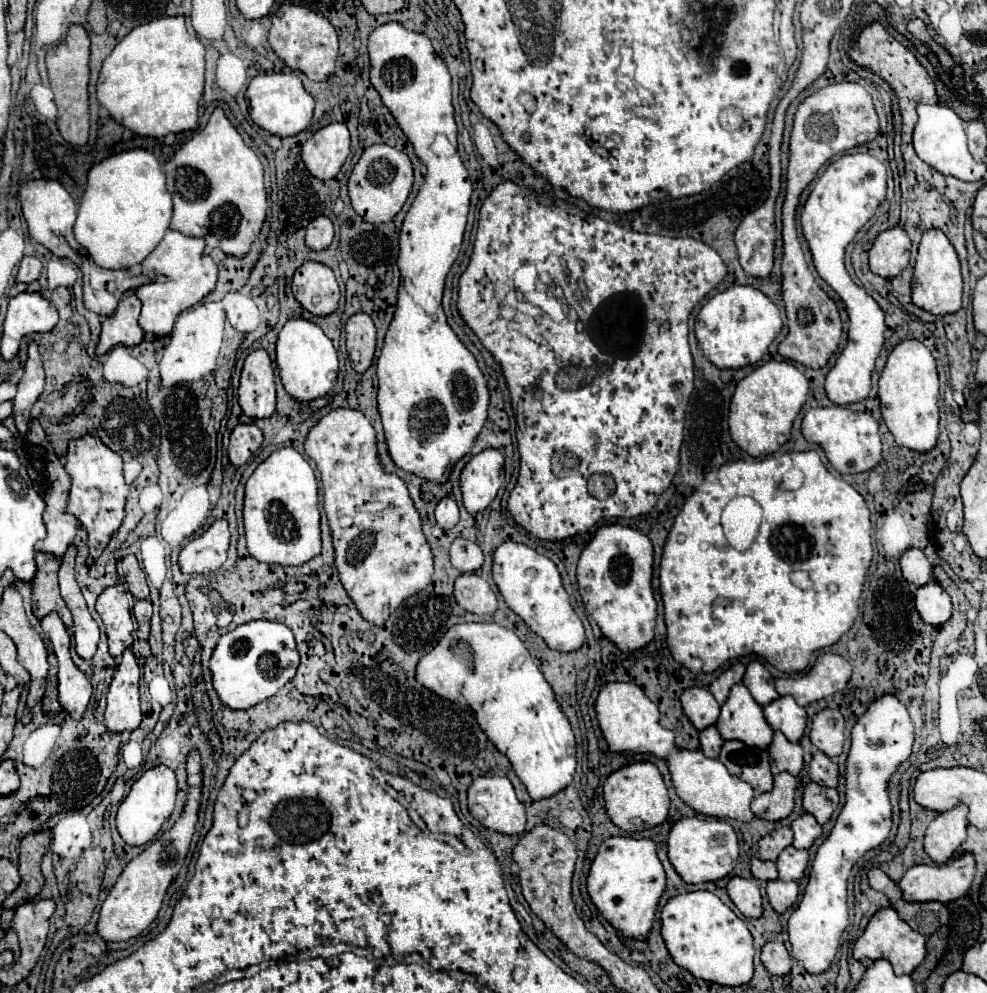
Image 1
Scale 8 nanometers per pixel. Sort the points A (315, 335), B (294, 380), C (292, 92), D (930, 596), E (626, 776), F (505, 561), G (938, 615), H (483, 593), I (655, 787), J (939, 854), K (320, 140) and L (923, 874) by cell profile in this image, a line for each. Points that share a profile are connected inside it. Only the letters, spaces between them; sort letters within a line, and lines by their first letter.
A B
C
D G
E I
F
H
J
K
L

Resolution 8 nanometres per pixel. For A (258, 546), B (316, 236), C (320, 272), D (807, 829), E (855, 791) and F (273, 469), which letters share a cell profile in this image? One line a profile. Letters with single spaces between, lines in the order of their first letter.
A F
B
C
D
E

